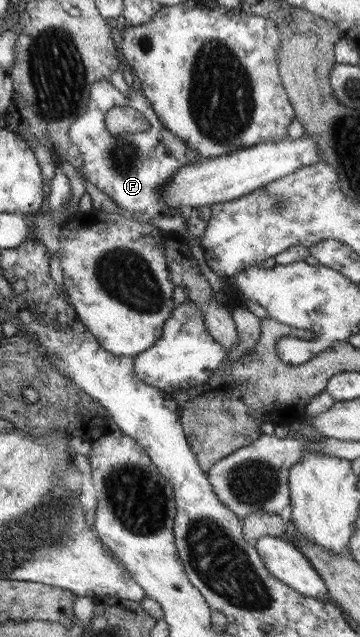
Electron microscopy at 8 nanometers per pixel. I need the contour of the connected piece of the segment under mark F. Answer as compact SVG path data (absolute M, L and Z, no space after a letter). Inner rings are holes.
M101 80L95 82L90 87L90 91L93 96L87 104L87 110L79 117L76 117L75 121L73 121L69 127L69 140L71 140L73 145L82 153L82 166L79 167L78 170L83 178L107 194L117 206L129 214L146 213L147 218L184 216L186 210L170 207L164 199L162 199L162 194L176 173L183 167L189 165L189 163L198 162L197 150L187 145L183 139L171 133L171 131L163 126L163 123L159 120L159 116L155 114L153 106L151 106L152 101L149 101L141 90L134 91L131 89L129 94L125 94L115 88L109 80ZM113 107L133 107L133 109L136 109L139 113L143 113L146 121L149 123L148 128L145 131L135 133L121 132L121 134L111 134L105 126L105 113L107 113L109 109L113 109Z

